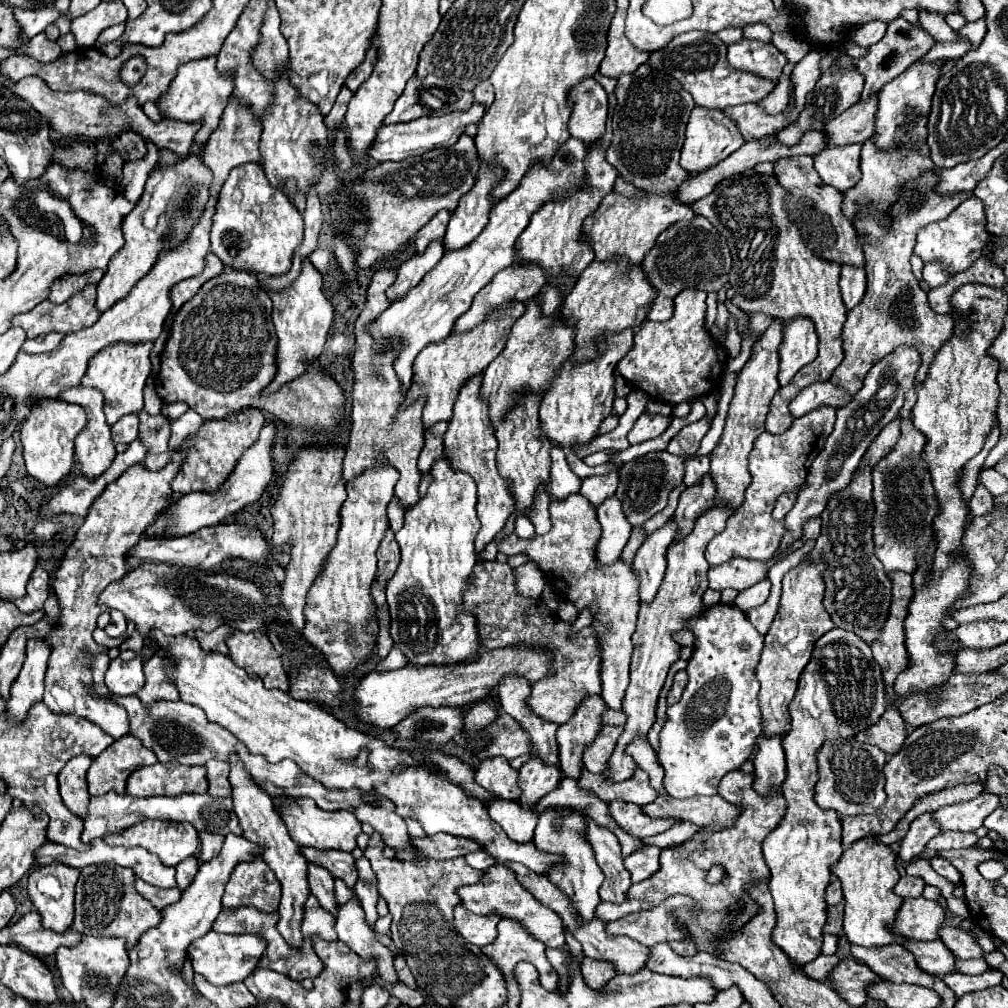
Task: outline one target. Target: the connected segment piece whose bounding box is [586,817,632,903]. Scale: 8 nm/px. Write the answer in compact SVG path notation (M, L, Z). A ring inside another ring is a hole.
M588 819L588 839L596 855L596 863L604 871L606 879L600 887L600 899L610 903L624 903L626 889L630 889L630 873L624 867L624 857L620 851L620 843L614 833L604 827L598 827L592 819Z

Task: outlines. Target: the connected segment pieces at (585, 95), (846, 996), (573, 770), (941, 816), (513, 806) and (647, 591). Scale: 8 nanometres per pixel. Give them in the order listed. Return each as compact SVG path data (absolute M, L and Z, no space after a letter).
M584 79L570 91L570 101L574 103L574 111L568 121L570 135L580 139L586 147L598 143L606 133L606 91L594 79Z
M842 959L830 973L826 985L838 993L848 1005L862 1007L866 1003L866 987L878 981L878 975L872 973L866 965L854 959Z
M586 697L574 717L558 727L556 739L560 747L560 767L566 777L578 777L582 769L582 753L590 741L598 735L602 725L602 715L606 713L606 705L602 705L602 697Z
M980 793L974 801L964 801L958 805L948 805L936 811L936 821L942 831L972 831L982 825L982 821L1000 805L998 795Z
M494 799L488 805L488 813L506 831L506 835L512 841L518 841L518 843L532 841L534 827L538 821L538 815L534 811L518 809L518 803L514 801Z
M674 519L664 523L644 539L634 557L634 569L640 573L640 601L652 601L666 573L666 551L674 541Z

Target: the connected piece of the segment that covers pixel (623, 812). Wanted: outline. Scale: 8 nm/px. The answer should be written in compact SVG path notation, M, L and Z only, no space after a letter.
M612 801L610 813L622 829L626 829L630 835L636 835L640 839L664 833L676 823L676 821L666 821L666 819L654 821L654 819L646 817L646 813L642 813L642 807L634 805L634 803L626 803L626 801Z

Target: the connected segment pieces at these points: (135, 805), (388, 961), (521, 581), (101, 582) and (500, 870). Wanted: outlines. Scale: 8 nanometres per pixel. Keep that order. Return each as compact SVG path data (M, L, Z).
M106 793L102 797L90 797L88 813L84 817L84 831L82 831L82 843L88 843L96 837L108 837L114 833L122 833L136 825L140 819L172 819L172 821L190 821L198 831L210 831L210 833L236 833L242 835L242 829L238 825L238 817L232 809L232 799L220 799L212 795L182 795L182 797L130 797L130 795L118 795L118 793Z
M350 901L350 903L338 907L336 931L338 931L338 939L344 941L354 953L358 953L364 959L370 959L370 957L378 959L380 979L384 979L388 983L398 981L394 965L392 965L394 957L388 947L384 947L382 943L376 941L374 931L368 927L368 923L364 919L364 911L358 901Z
M532 563L516 567L518 593L524 597L538 597L546 585L546 575Z
M186 449L174 451L170 463L164 469L150 471L144 467L144 463L136 463L126 473L122 473L114 483L110 483L102 491L102 495L92 503L86 521L78 529L74 543L68 547L66 561L58 569L54 581L54 591L62 613L58 625L52 629L48 637L52 653L46 671L44 703L52 713L78 715L96 723L114 739L128 733L128 717L126 709L114 705L114 701L110 701L108 697L98 697L92 689L90 658L104 651L94 641L92 634L97 628L98 615L104 611L111 611L111 619L119 626L119 630L122 630L122 635L127 630L127 621L120 611L98 605L96 601L100 591L108 583L124 577L124 573L128 571L124 565L126 551L132 545L136 545L146 527L156 519L158 511L168 507L168 503L172 501L170 481L178 475L182 459L186 459Z
M494 865L490 869L484 871L484 879L476 885L466 885L458 889L458 895L462 899L462 905L472 911L472 913L490 913L490 911L498 911L502 917L510 917L522 923L522 927L532 933L536 939L540 939L542 943L546 943L548 947L562 947L566 943L566 935L564 935L564 927L562 927L562 919L548 907L540 905L532 893L528 893L518 881L516 875L504 867L504 865Z

